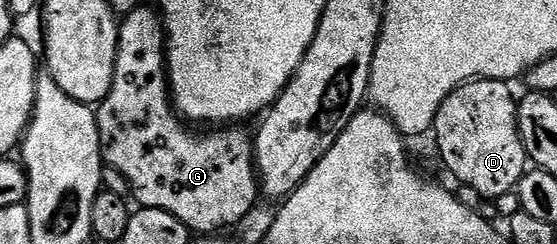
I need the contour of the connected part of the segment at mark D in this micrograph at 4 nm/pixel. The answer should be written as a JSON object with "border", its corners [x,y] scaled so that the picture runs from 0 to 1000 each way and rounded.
{"border":[[[855,324],[815,365],[792,422],[781,475],[777,566],[788,607],[788,643],[803,672],[803,693],[831,758],[840,758],[853,791],[878,816],[896,811],[919,787],[930,762],[950,676],[946,623],[939,615],[939,574],[932,561],[932,471],[928,398],[917,385],[919,352],[907,332]]]}

